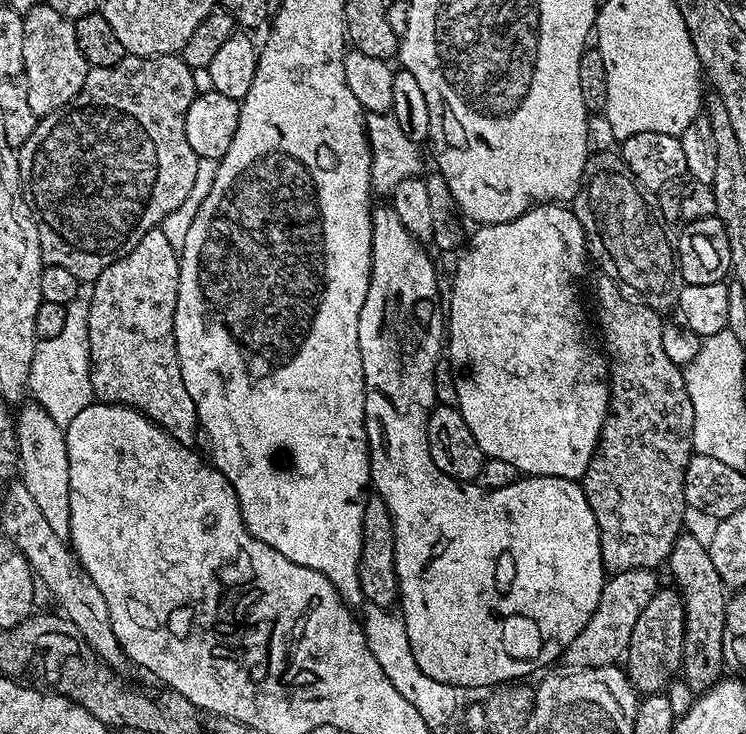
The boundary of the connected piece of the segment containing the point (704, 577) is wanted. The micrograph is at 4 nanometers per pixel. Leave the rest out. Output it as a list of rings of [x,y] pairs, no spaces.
[[[681,531],[680,537],[674,542],[666,568],[672,571],[672,576],[676,579],[674,584],[684,598],[686,610],[682,680],[693,693],[699,694],[707,692],[712,685],[720,681],[726,668],[722,654],[722,630],[726,626],[729,597],[718,570],[714,570],[714,562],[710,562],[707,543],[688,531]]]

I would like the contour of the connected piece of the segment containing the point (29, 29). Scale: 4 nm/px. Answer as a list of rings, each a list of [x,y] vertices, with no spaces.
[[[46,2],[33,6],[29,12],[23,13],[24,41],[22,42],[22,58],[24,70],[22,83],[28,89],[30,110],[39,118],[54,114],[62,106],[66,106],[82,90],[82,82],[86,82],[86,74],[90,65],[78,50],[76,25],[58,10],[54,10]]]

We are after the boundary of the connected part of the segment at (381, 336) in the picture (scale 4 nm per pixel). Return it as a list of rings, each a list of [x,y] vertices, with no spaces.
[[[391,206],[372,209],[372,269],[370,286],[366,290],[366,302],[362,302],[362,314],[358,314],[358,346],[362,354],[362,374],[364,375],[364,429],[368,439],[371,487],[375,495],[390,506],[390,518],[394,522],[394,566],[398,574],[400,599],[398,612],[406,626],[406,638],[410,638],[410,655],[416,663],[416,671],[423,676],[434,678],[434,682],[446,682],[451,688],[491,689],[493,686],[528,678],[531,672],[544,668],[547,664],[559,661],[565,650],[582,634],[582,628],[594,614],[600,601],[600,595],[606,583],[604,566],[604,547],[600,545],[600,527],[586,502],[583,487],[577,481],[553,476],[524,476],[510,486],[485,488],[476,482],[461,482],[442,474],[430,458],[428,445],[428,419],[434,407],[434,389],[432,378],[434,365],[442,359],[442,349],[446,344],[446,308],[438,294],[438,282],[434,274],[434,260],[424,253],[425,245],[416,240],[402,224],[402,218],[394,214]]]

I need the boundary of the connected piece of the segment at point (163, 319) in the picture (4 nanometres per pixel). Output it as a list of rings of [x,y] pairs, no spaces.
[[[163,227],[150,230],[142,238],[142,242],[138,242],[138,246],[134,246],[134,250],[130,250],[130,254],[118,258],[118,262],[114,262],[110,266],[106,266],[106,270],[102,270],[100,277],[91,285],[92,296],[90,295],[88,300],[88,309],[90,310],[90,358],[92,359],[90,382],[92,383],[93,397],[97,401],[106,404],[126,404],[129,408],[137,408],[141,414],[154,421],[162,430],[170,433],[178,442],[192,446],[197,443],[195,441],[196,432],[198,436],[198,429],[201,427],[201,423],[194,406],[194,398],[190,398],[190,390],[186,390],[186,386],[182,382],[182,370],[178,362],[178,350],[176,349],[176,339],[174,338],[174,310],[178,302],[179,281],[180,258],[178,249],[170,246]]]

